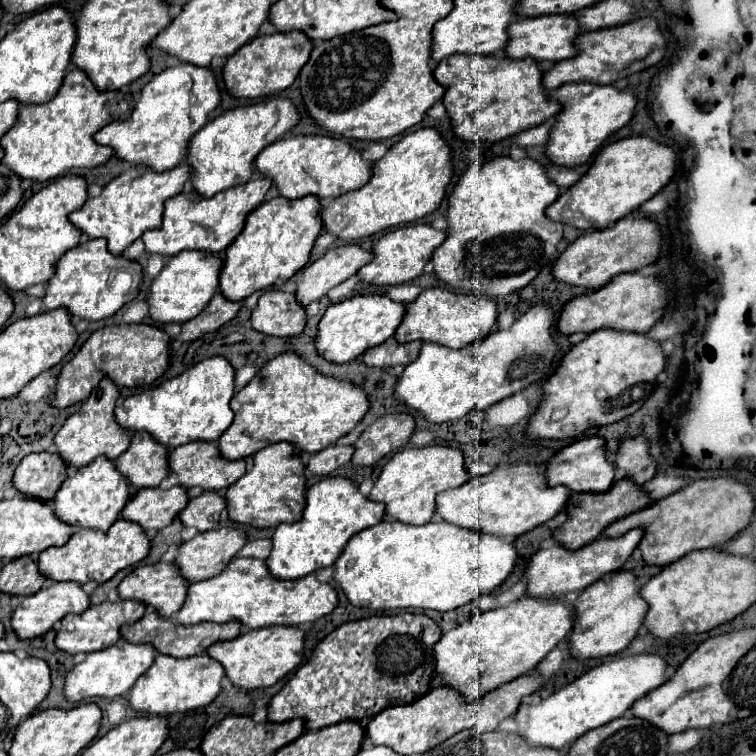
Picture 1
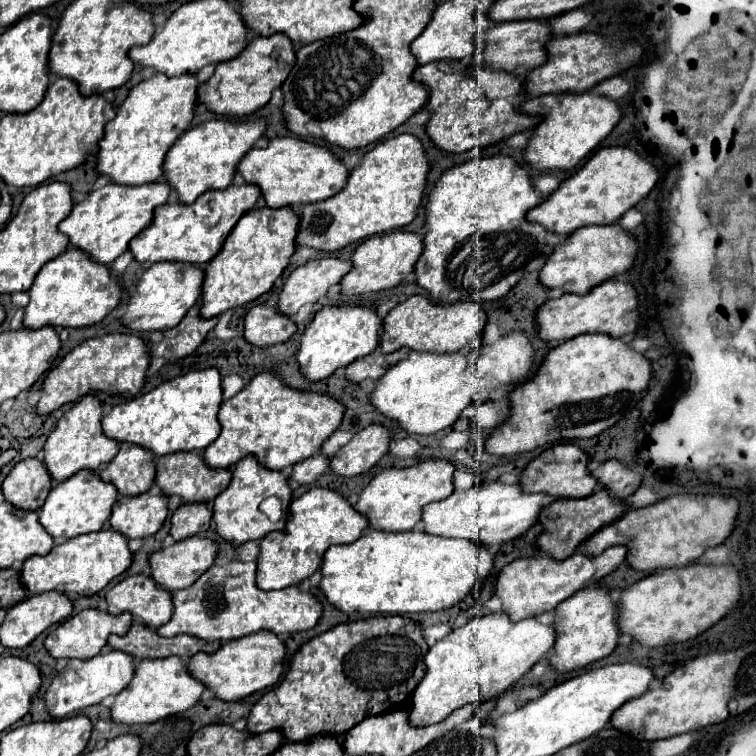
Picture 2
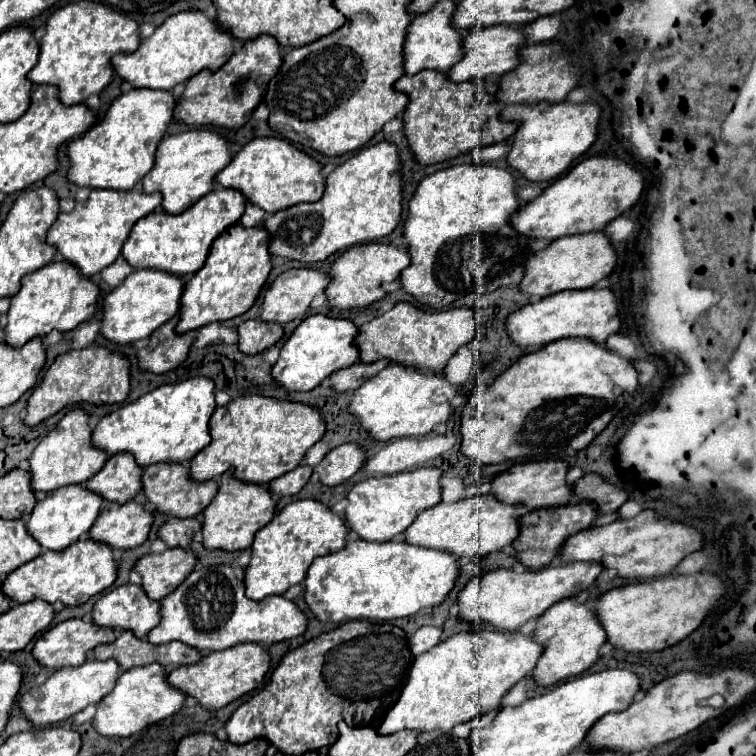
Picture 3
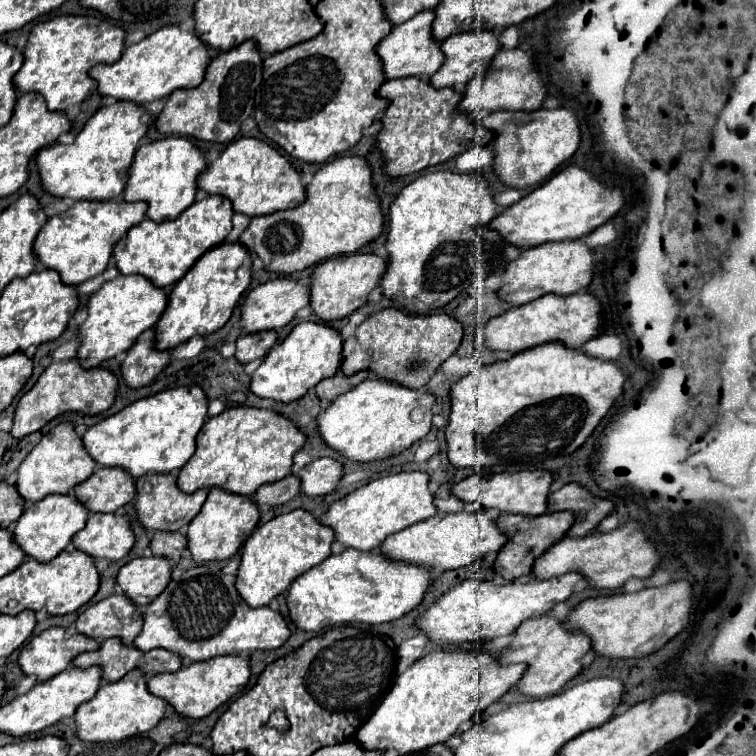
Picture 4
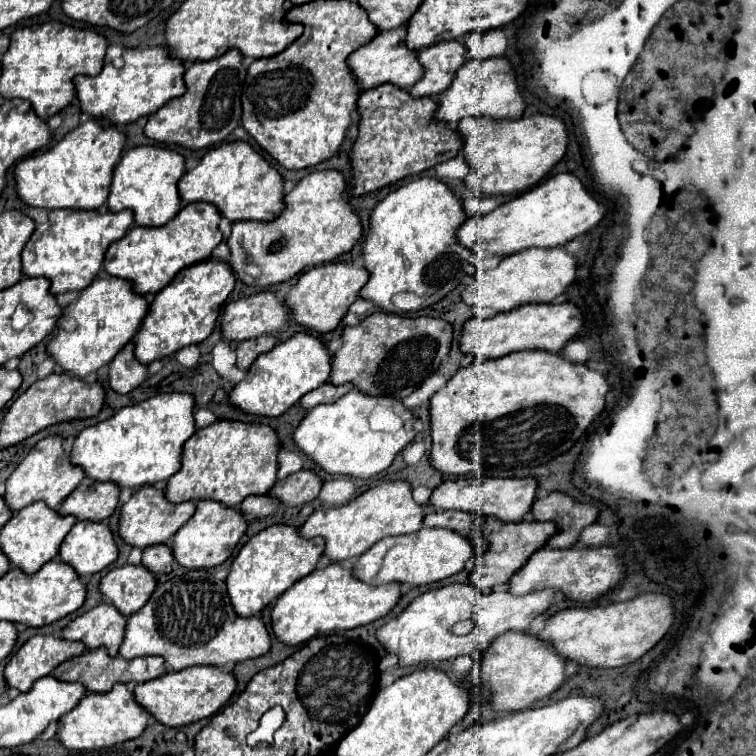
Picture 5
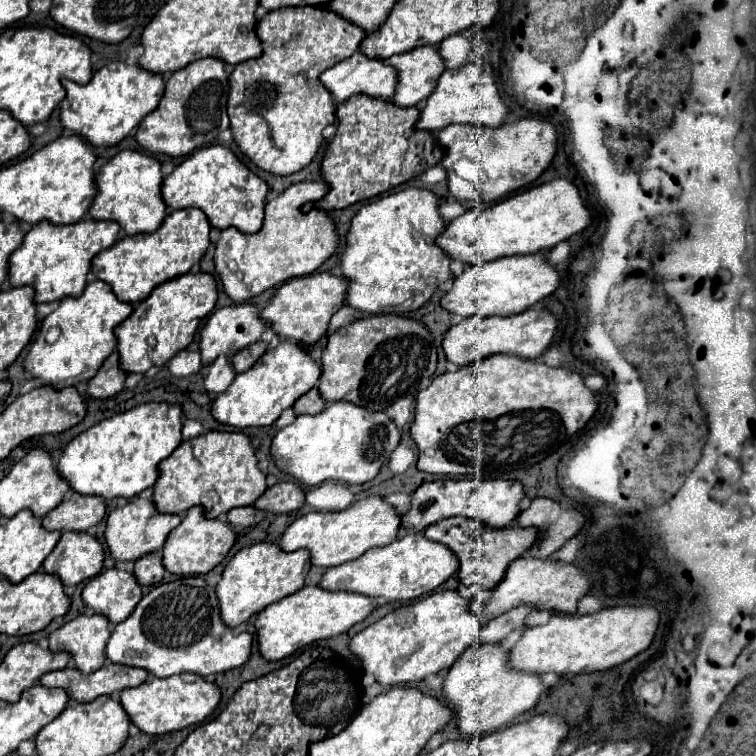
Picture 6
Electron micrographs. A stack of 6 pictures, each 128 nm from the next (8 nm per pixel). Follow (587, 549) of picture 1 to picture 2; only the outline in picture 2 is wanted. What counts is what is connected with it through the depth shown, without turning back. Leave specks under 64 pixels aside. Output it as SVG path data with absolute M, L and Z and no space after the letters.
M610 546L598 556L586 556L582 552L572 554L566 560L556 560L548 554L522 558L506 564L496 582L496 596L502 600L502 610L510 614L512 620L522 620L526 616L536 616L554 610L560 602L570 598L574 592L598 584L606 574L614 572L626 560L626 546Z

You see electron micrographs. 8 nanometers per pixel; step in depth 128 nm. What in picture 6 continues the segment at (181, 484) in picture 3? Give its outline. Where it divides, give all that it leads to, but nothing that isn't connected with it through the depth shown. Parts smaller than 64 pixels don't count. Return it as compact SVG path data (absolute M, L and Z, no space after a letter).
M132 498L124 508L116 508L108 516L106 526L106 544L110 548L110 554L114 560L138 560L140 556L148 552L158 552L164 546L164 540L168 538L168 532L180 524L180 514L162 514L154 506L150 498Z

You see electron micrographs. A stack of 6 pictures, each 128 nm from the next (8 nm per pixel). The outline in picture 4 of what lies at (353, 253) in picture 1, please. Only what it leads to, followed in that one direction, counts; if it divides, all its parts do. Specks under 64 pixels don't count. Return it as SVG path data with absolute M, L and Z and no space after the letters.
M274 278L266 284L260 284L258 288L254 288L244 306L242 306L242 322L244 322L244 330L246 332L260 332L260 330L276 330L286 326L300 308L308 306L308 292L310 286L308 284L300 284L294 278Z

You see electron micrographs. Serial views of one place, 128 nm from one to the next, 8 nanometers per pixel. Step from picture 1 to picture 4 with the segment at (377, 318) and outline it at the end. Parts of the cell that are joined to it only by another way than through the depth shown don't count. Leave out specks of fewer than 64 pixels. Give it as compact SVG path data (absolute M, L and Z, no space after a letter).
M300 322L276 348L268 352L260 368L252 374L250 390L260 398L292 402L302 398L320 380L334 376L342 366L342 336L324 322Z

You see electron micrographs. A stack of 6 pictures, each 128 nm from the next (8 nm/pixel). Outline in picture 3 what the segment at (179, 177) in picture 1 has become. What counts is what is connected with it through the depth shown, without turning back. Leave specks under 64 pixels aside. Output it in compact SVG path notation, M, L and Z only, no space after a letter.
M142 190L128 192L90 192L90 198L76 204L72 212L64 212L48 230L48 244L56 246L64 260L76 264L82 274L94 276L102 268L110 266L122 252L124 240L128 238L132 226L146 214L160 208L160 194L146 194Z

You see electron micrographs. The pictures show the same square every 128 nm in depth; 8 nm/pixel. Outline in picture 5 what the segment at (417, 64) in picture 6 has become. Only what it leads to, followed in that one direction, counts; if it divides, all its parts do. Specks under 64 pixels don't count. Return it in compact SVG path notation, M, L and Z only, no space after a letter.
M460 40L440 42L420 50L420 62L426 74L410 88L410 94L416 98L442 94L448 84L452 84L452 80L456 78L456 70L464 66L466 60L468 48Z

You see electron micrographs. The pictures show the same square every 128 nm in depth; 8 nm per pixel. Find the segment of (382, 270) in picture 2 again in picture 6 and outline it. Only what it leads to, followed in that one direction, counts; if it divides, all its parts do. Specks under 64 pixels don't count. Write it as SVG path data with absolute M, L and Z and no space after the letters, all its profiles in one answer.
M314 272L308 276L292 278L278 288L270 306L262 310L262 318L272 324L276 334L292 338L300 344L314 344L328 330L330 318L344 306L344 292L348 292L344 276L332 272Z

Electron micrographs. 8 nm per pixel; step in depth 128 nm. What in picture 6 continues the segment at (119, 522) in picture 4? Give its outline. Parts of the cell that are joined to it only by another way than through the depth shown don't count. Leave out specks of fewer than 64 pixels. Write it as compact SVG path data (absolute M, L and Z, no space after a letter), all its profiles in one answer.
M62 532L56 548L44 560L44 572L60 576L64 586L84 582L100 574L104 546L88 532Z

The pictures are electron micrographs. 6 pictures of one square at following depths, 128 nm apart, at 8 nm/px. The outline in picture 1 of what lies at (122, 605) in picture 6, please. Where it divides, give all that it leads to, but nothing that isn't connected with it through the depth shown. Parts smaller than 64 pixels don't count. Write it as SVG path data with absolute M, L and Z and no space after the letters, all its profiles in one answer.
M222 526L200 532L196 538L182 542L174 562L186 580L208 580L216 576L216 572L222 572L246 542L246 530L238 526Z

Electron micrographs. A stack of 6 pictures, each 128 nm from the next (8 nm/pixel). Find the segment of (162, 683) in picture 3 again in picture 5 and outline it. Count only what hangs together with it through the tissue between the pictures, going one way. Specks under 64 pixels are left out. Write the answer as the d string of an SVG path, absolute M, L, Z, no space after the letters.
M116 684L116 688L112 688L110 692L86 694L72 712L62 716L58 738L70 750L108 748L124 740L138 738L146 730L148 718L150 718L148 710L136 702L134 692L128 688L128 684Z

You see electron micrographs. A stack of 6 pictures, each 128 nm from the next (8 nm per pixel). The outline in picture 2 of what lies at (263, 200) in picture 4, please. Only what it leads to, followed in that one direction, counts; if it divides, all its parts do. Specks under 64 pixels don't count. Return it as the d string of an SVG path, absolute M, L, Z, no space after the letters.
M272 138L268 142L266 148L252 148L244 160L238 166L238 174L252 184L258 184L262 190L262 196L266 198L270 208L282 208L282 206L296 206L302 208L304 204L312 204L312 202L320 202L320 200L328 200L332 198L332 194L340 192L340 188L344 188L346 180L348 180L348 168L342 164L342 160L328 148L328 146L320 146L314 142L306 142L300 138Z

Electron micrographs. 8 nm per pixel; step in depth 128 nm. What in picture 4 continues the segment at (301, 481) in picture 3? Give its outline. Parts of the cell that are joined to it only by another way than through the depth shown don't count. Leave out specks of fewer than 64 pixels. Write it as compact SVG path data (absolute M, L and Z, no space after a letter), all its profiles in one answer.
M290 474L290 476L286 476L284 480L266 484L266 486L262 486L260 490L256 490L254 500L256 500L258 504L278 506L278 504L284 504L284 502L292 500L298 492L300 492L300 478L294 476L294 474Z

